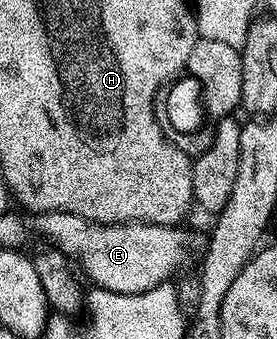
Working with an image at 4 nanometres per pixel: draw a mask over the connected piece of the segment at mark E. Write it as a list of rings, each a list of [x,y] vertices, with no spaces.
[[[39,212],[33,217],[34,228],[47,241],[47,245],[53,246],[62,252],[71,261],[78,260],[82,272],[91,281],[93,287],[112,290],[118,294],[138,294],[144,290],[152,290],[157,284],[167,283],[177,268],[182,268],[190,260],[194,251],[200,248],[200,240],[190,232],[185,232],[182,226],[168,224],[144,224],[131,222],[129,224],[97,224],[95,220],[89,220],[76,214],[67,212]]]

